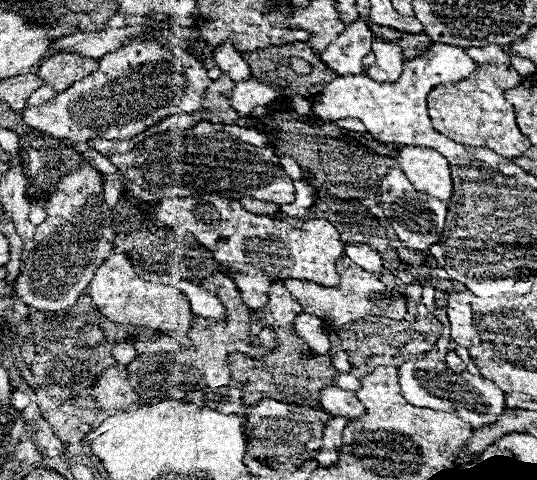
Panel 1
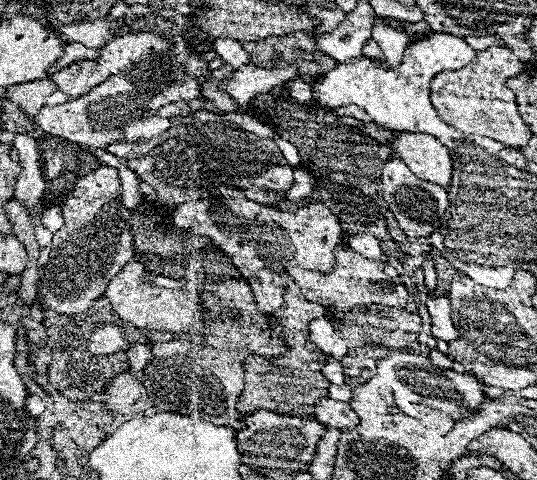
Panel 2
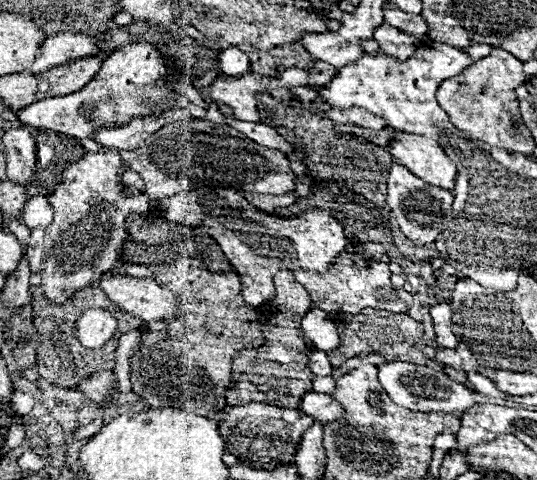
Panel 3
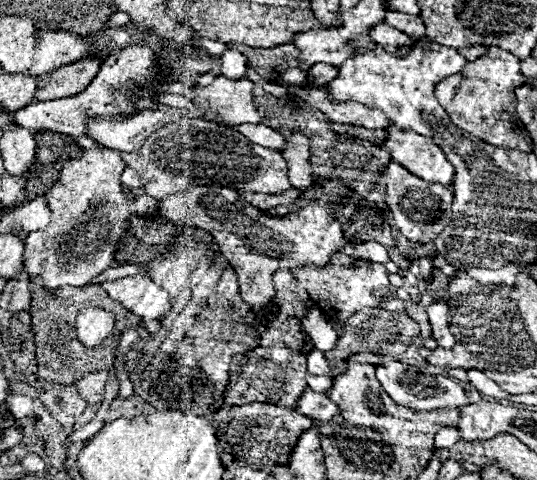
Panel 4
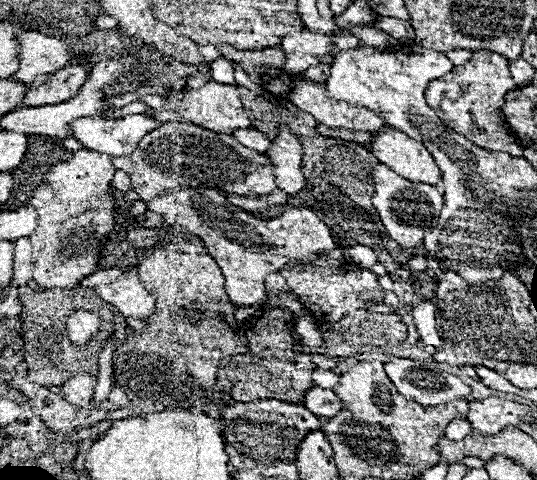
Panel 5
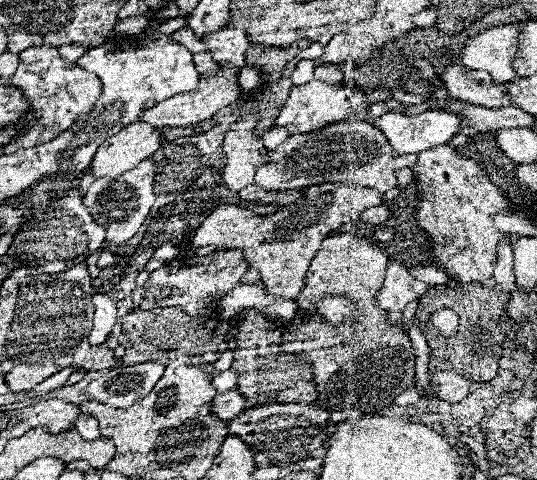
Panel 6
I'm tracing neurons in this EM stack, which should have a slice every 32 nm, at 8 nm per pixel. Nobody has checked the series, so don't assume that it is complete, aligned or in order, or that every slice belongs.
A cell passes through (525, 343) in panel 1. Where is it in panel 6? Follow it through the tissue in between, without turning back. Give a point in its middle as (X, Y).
(42, 324)

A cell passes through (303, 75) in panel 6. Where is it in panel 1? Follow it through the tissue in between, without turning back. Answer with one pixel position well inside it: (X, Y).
(228, 58)

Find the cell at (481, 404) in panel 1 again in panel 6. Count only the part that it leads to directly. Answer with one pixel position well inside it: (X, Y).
(125, 386)

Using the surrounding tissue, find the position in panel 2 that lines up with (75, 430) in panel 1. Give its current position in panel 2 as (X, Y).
(93, 435)

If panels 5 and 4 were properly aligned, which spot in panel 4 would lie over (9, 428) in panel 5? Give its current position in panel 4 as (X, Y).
(19, 425)

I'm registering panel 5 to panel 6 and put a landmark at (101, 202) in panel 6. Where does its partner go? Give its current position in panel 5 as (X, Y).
(425, 205)

